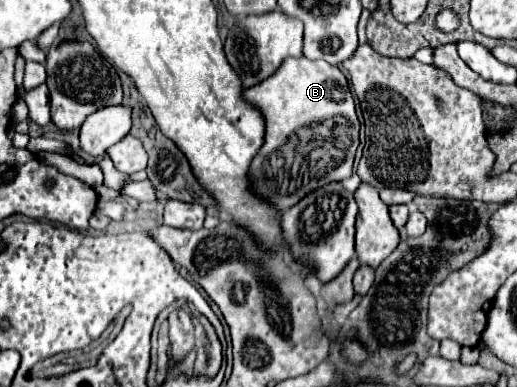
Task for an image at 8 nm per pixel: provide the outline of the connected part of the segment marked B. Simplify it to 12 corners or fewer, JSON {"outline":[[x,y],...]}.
{"outline":[[286,59],[244,89],[266,121],[250,193],[278,215],[352,175],[338,67]]}

